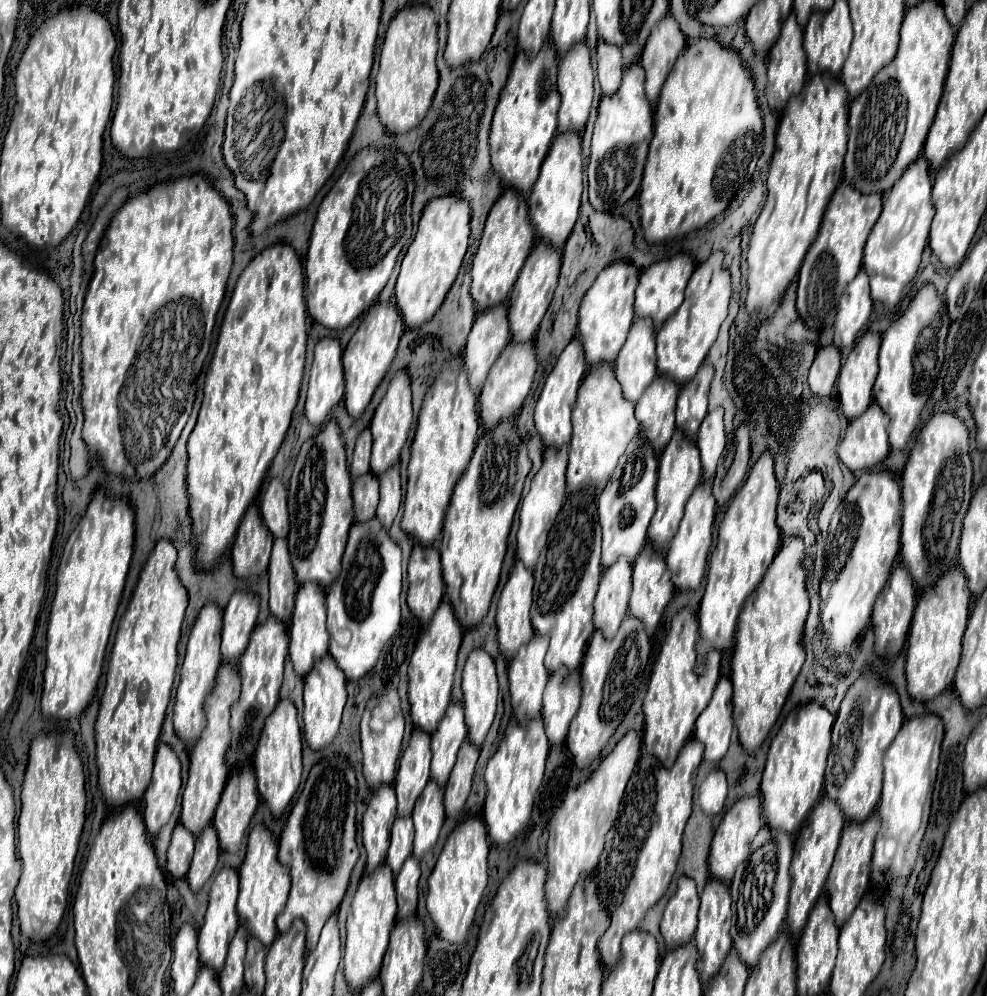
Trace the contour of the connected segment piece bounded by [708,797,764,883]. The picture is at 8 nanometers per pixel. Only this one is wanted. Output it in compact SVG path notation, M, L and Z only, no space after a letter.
M744 797L740 801L736 801L724 815L724 819L720 821L714 839L712 839L712 847L710 847L710 859L708 859L708 867L712 877L730 883L734 877L736 867L748 859L750 853L750 845L752 839L756 837L756 833L760 831L760 827L764 825L762 821L762 807L760 807L760 799L758 797Z

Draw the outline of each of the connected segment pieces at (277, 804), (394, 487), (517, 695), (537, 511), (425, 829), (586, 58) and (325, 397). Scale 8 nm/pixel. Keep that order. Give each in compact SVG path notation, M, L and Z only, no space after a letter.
M282 699L280 705L274 709L272 717L268 717L264 725L264 733L260 735L260 741L254 753L254 773L256 773L260 797L266 801L274 817L282 817L294 793L298 791L300 779L302 779L300 725L296 719L296 707L290 699Z
M398 465L382 473L378 479L380 479L380 505L376 511L376 519L384 525L384 529L390 529L402 503L402 485L400 485Z
M534 635L508 665L512 709L520 725L528 725L530 719L540 717L542 713L542 693L550 677L544 667L546 649L548 637Z
M566 447L562 449L546 449L544 451L544 461L540 471L536 473L532 487L528 491L528 495L522 501L520 507L520 529L518 529L518 545L516 545L516 557L528 565L530 571L534 571L536 561L540 557L540 551L544 549L546 541L548 541L548 533L556 521L558 511L564 505L564 497L566 497L566 465L568 465L568 451Z
M428 781L426 789L416 801L412 819L416 827L416 839L414 839L414 857L422 859L422 855L432 849L438 841L438 833L444 825L444 789L436 785L436 781Z
M586 43L574 45L560 61L558 91L562 95L558 131L582 131L586 127L594 97L594 71Z
M322 339L314 349L306 417L312 425L324 425L328 413L344 395L342 347L338 339Z

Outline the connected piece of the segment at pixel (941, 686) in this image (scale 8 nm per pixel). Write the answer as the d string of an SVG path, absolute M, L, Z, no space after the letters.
M960 567L950 569L930 591L926 591L914 611L906 651L908 693L918 701L928 701L948 689L960 663L962 635L970 611L970 591Z

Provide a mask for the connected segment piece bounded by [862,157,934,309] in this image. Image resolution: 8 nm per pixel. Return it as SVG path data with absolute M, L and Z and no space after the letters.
M924 157L916 159L896 181L892 191L884 201L880 219L876 221L866 247L864 247L864 269L870 277L872 299L884 303L888 309L894 309L906 295L906 287L918 273L922 251L928 245L928 231L934 217L934 205L930 201L932 191L932 173Z

